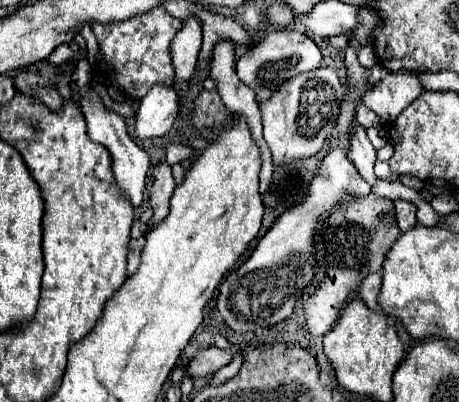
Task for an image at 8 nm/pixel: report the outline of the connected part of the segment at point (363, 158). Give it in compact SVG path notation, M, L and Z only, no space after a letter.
M355 123L353 129L351 129L351 133L349 133L349 153L347 155L351 157L351 163L357 167L359 175L369 185L373 185L377 181L377 177L373 173L373 165L375 165L375 159L377 159L375 155L377 153L375 153L373 145L367 139L365 127L359 125L359 123Z

